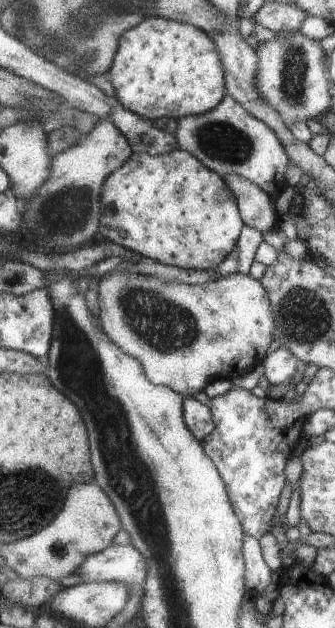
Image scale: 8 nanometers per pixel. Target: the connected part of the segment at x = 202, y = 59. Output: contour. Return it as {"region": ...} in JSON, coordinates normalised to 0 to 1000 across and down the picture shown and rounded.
{"region":[[[436,27],[352,64],[328,107],[328,131],[352,162],[448,193],[472,188],[603,185],[639,175],[672,151],[669,108],[624,54],[552,35]]]}

